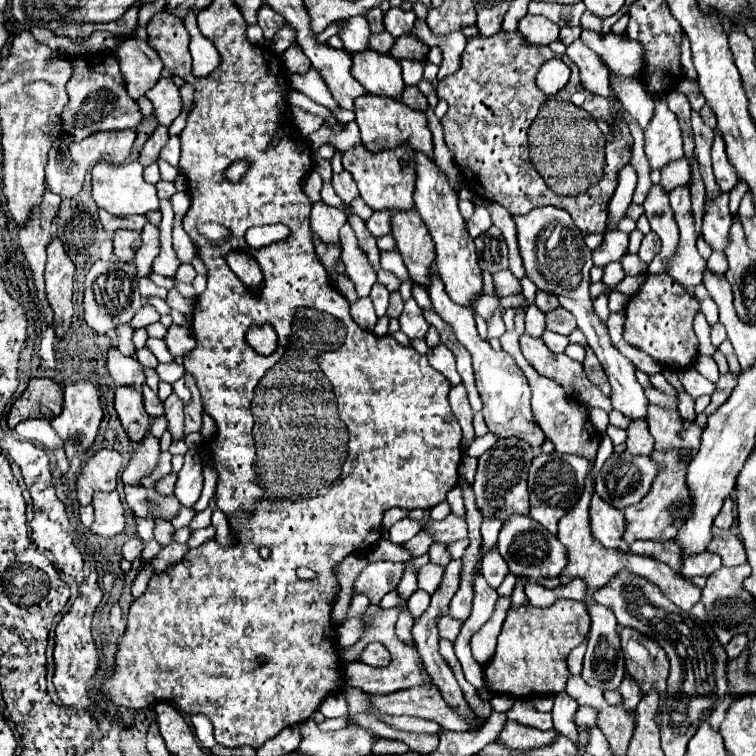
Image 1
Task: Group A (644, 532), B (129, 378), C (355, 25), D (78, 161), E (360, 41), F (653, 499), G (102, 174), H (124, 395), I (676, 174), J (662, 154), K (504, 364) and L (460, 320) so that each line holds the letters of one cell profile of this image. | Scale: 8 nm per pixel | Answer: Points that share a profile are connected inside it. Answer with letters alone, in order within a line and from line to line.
A F
B
C E
D
G
H
I
J
K L

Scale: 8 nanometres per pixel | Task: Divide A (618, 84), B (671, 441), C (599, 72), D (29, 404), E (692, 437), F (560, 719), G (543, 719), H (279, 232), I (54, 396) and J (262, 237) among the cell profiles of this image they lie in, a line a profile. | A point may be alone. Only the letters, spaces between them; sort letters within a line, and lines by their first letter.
A
B E
C
D I
F
G
H J

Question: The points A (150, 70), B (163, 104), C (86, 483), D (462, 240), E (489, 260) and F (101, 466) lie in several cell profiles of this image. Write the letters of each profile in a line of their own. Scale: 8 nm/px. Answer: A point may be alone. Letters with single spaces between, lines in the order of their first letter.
A
B
C F
D
E

